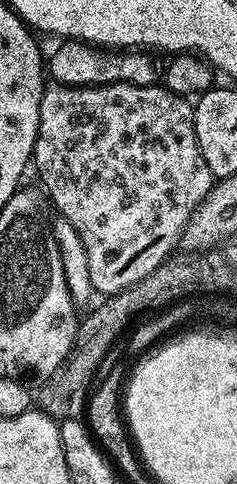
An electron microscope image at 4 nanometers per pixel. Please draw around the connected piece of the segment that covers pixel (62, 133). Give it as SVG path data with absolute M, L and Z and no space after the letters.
M162 85L47 86L40 101L40 125L32 167L42 178L41 186L53 210L58 210L57 214L79 233L88 257L92 285L102 297L115 295L140 281L138 251L146 245L156 239L166 239L175 248L179 246L182 235L191 226L194 211L206 200L206 194L216 182L198 148L191 100L173 95Z

